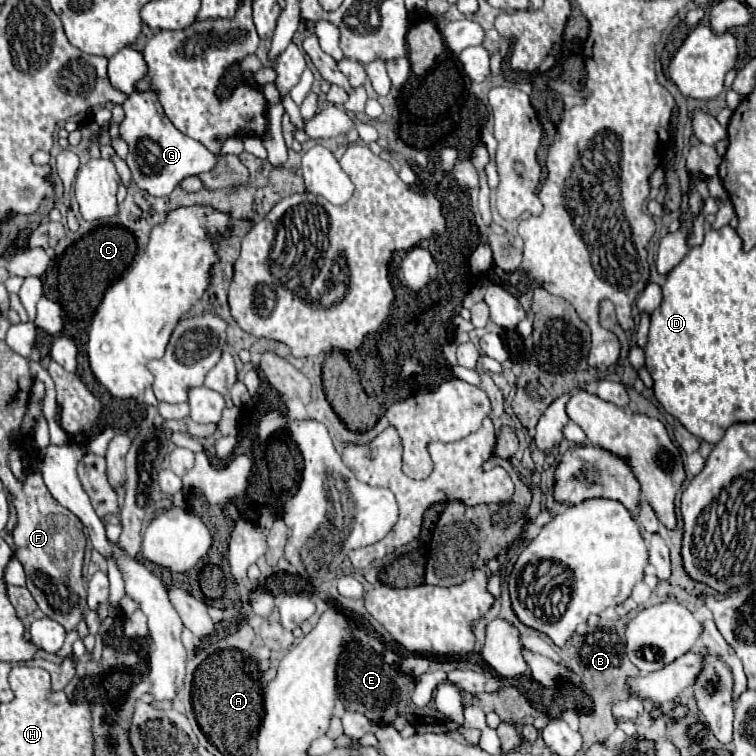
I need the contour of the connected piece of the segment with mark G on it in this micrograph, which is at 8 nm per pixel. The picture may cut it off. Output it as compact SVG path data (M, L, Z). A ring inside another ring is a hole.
M156 91L132 93L122 105L126 117L120 123L120 137L130 147L126 163L132 171L134 183L154 197L164 197L164 195L170 195L184 177L202 175L202 173L210 171L218 157L212 155L202 143L180 133L170 123L170 119L166 117L166 113L158 101L160 99L158 99Z

